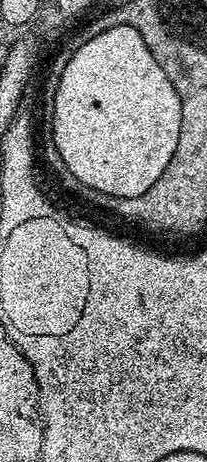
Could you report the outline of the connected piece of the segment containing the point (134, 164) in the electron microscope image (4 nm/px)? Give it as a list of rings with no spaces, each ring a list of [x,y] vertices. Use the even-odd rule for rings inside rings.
[[[117,25],[116,27],[104,27],[94,33],[96,35],[89,36],[83,44],[80,42],[76,46],[73,57],[69,57],[69,61],[65,65],[65,73],[61,73],[59,83],[53,89],[52,137],[55,140],[57,151],[61,155],[61,160],[65,161],[66,168],[73,173],[74,177],[77,177],[78,181],[91,183],[91,187],[99,187],[99,191],[111,191],[111,195],[139,195],[139,191],[143,191],[143,187],[147,187],[147,183],[154,183],[159,179],[160,172],[167,167],[167,154],[171,151],[173,136],[181,133],[180,103],[174,103],[178,98],[177,91],[161,66],[157,65],[153,53],[149,53],[149,45],[145,45],[145,41],[137,29],[133,29],[129,25]]]

